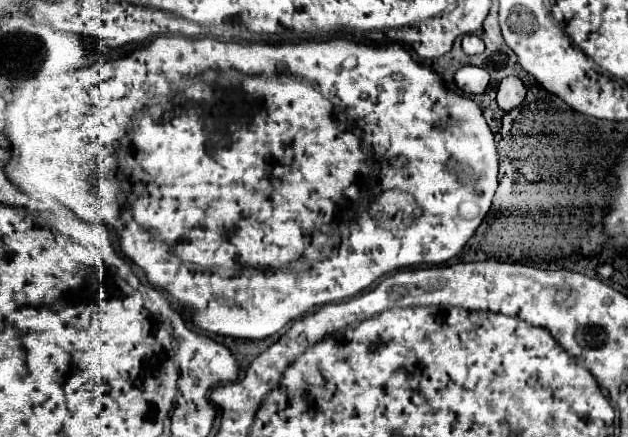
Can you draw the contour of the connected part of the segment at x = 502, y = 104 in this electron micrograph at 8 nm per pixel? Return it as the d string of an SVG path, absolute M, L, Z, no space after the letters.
M506 77L500 81L498 85L498 95L496 95L496 103L502 111L512 111L514 107L520 107L524 103L526 97L526 87L522 85L522 81L518 77Z

